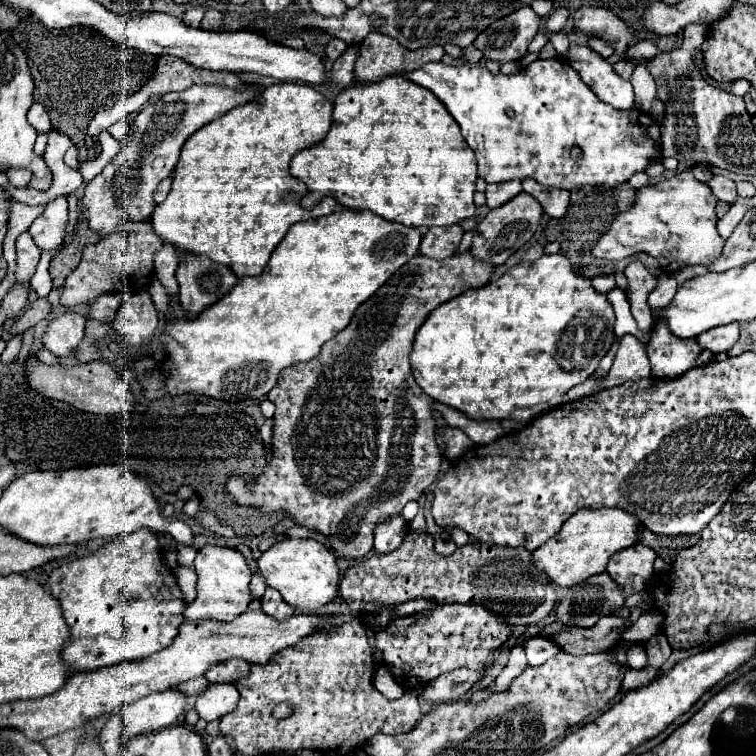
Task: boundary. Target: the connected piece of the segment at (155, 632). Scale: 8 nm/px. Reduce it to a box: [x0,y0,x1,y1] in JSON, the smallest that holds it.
[47,527,185,671]

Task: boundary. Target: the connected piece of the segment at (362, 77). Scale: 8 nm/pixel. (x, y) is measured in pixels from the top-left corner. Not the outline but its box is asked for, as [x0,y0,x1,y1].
[355,33,445,83]

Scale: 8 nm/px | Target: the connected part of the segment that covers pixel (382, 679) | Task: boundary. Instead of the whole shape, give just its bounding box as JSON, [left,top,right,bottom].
[375,669,403,699]

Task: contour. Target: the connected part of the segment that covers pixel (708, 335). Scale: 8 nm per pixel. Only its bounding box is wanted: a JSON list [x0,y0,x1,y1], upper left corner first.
[697,323,739,353]

